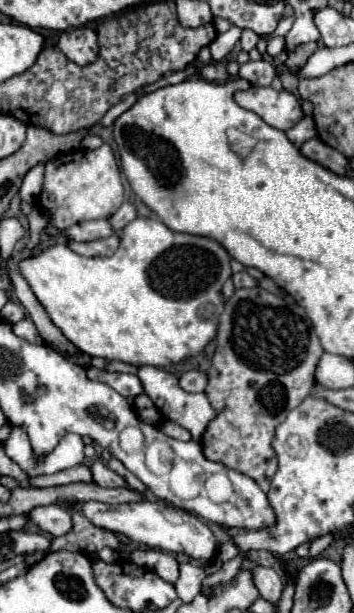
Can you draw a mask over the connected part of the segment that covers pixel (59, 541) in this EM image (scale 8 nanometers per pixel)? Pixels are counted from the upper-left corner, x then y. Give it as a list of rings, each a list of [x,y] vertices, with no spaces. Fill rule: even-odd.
[[[74,510],[72,512],[72,530],[68,534],[64,534],[64,536],[52,538],[50,548],[46,552],[26,554],[26,564],[32,566],[38,560],[42,560],[42,556],[46,556],[48,552],[58,552],[58,550],[72,550],[72,552],[82,552],[86,556],[92,556],[104,546],[110,546],[112,550],[118,550],[124,558],[128,558],[126,546],[120,544],[118,536],[114,532],[92,526],[78,510]]]

